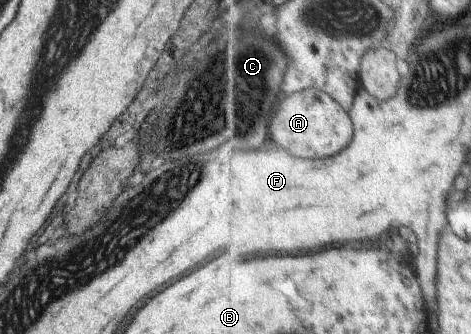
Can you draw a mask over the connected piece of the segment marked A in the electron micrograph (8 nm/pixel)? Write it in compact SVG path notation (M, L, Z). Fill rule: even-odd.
M318 89L298 91L280 100L270 124L270 134L274 142L292 154L298 154L300 158L330 158L342 152L354 136L354 124L350 116L349 111L327 92Z

